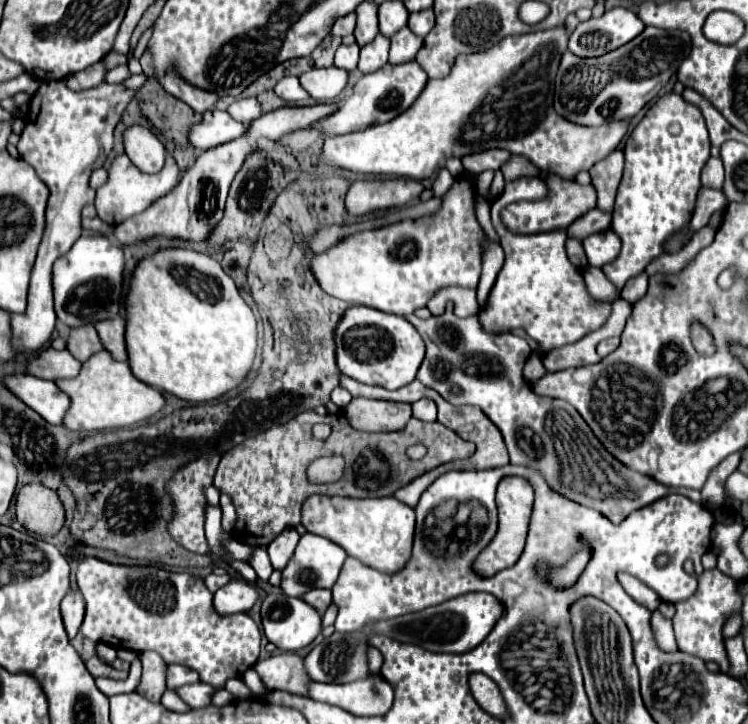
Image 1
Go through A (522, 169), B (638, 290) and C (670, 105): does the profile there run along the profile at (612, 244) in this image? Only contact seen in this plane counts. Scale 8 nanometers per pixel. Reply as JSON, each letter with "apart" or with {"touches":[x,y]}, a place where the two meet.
{"A":"apart","B":"apart","C":{"touches":[621,246]}}

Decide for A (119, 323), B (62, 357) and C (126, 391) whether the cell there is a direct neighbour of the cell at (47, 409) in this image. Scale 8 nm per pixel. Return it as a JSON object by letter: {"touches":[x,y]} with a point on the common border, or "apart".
{"A":"apart","B":{"touches":[41,378]},"C":{"touches":[69,398]}}

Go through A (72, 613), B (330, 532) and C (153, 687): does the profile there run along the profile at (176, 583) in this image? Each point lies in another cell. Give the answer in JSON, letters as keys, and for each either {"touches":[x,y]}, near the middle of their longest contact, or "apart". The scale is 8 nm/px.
{"A":{"touches":[85,607]},"B":"apart","C":{"touches":[157,652]}}

